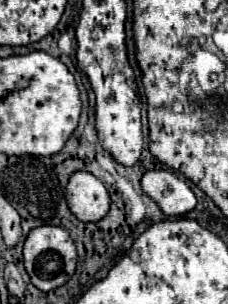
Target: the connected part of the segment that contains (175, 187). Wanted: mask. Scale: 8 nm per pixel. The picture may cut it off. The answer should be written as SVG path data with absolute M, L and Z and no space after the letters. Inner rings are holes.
M150 170L142 176L142 190L166 216L182 216L196 206L190 186L170 170Z

